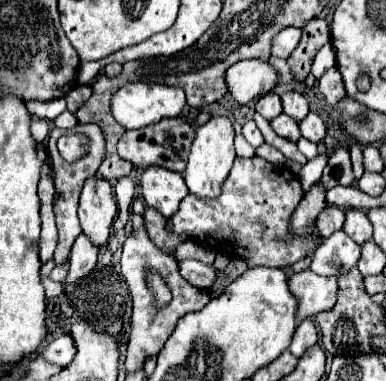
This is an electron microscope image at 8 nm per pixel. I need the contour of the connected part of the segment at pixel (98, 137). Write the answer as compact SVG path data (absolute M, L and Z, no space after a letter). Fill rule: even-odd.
M76 125L72 129L52 129L50 135L48 135L48 153L50 153L50 159L52 159L52 167L54 167L54 181L56 181L56 197L54 197L54 215L56 215L56 227L58 227L58 247L56 247L56 253L54 253L54 261L58 265L66 263L68 261L68 255L70 255L70 247L74 243L74 239L82 233L80 229L80 221L78 221L78 199L80 199L80 191L82 191L82 185L88 177L96 175L102 159L104 159L104 139L102 139L102 131L96 127L96 125ZM74 133L84 133L88 137L88 153L74 161L74 163L68 163L60 157L58 153L58 139L62 135L74 135Z

